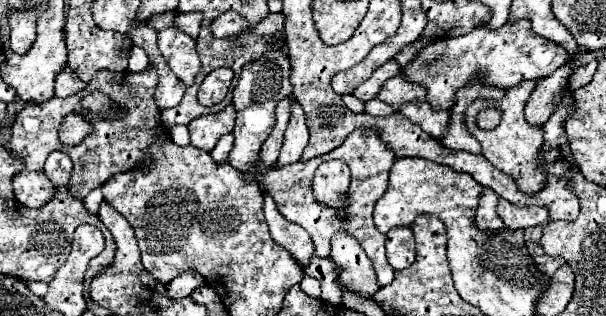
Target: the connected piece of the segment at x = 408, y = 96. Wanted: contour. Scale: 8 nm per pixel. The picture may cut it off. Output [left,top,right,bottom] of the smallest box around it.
[378,74,424,112]

